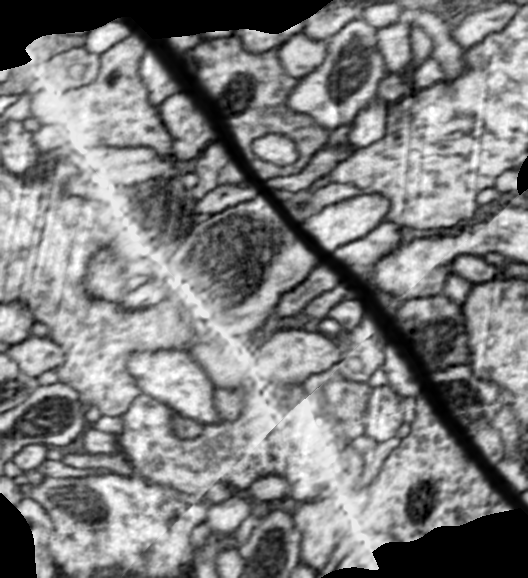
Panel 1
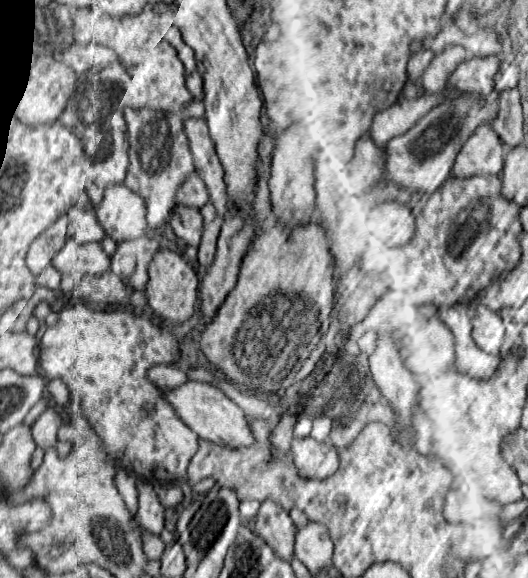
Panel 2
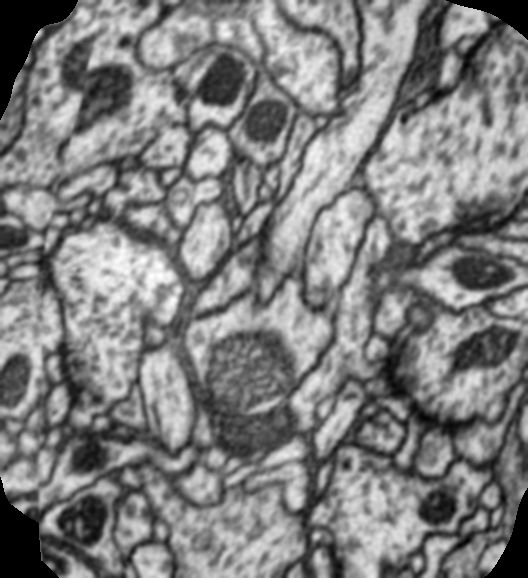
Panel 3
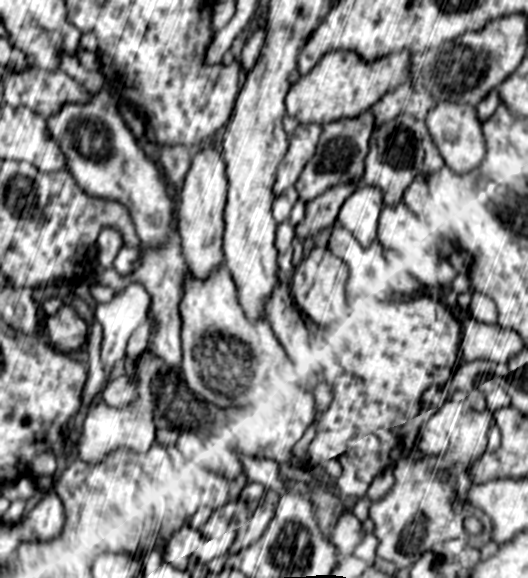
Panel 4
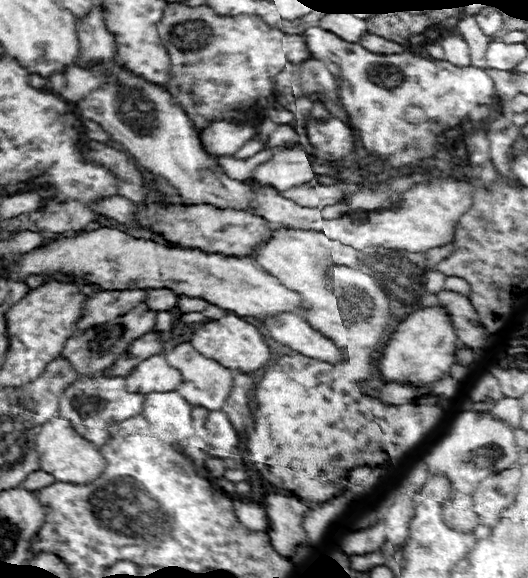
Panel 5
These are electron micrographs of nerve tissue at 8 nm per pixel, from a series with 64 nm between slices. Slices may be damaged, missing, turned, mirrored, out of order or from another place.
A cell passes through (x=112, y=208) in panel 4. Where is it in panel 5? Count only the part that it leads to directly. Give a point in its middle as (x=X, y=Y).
(x=221, y=68)

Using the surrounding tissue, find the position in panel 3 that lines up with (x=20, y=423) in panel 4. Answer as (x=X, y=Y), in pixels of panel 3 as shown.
(x=367, y=525)

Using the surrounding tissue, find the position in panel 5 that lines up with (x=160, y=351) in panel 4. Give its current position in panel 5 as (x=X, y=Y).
(x=340, y=238)

